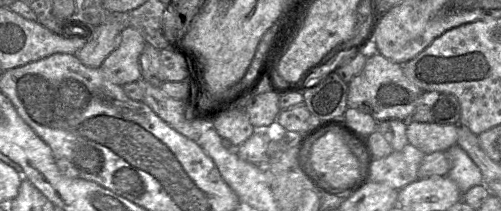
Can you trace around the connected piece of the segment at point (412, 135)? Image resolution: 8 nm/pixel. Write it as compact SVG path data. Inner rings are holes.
M407 121L406 135L408 143L425 154L446 151L457 143L456 124L437 124Z

